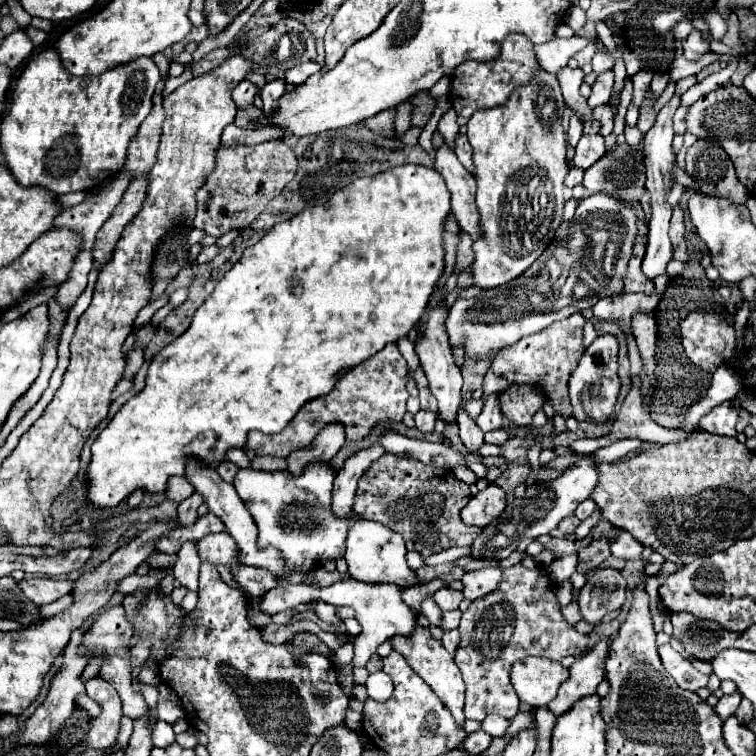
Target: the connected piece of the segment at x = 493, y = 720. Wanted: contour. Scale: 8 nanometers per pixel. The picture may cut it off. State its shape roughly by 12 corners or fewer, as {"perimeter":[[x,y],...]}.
{"perimeter":[[488,714],[482,730],[490,736],[502,736],[510,724],[500,716]]}

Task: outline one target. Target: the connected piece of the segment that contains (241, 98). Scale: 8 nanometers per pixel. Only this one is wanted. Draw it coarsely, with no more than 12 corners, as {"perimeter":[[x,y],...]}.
{"perimeter":[[248,80],[234,88],[232,100],[240,110],[254,102],[254,84]]}

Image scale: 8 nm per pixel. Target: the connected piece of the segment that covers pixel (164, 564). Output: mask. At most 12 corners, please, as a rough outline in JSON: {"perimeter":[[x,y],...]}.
{"perimeter":[[154,552],[146,560],[152,568],[168,568],[176,556]]}

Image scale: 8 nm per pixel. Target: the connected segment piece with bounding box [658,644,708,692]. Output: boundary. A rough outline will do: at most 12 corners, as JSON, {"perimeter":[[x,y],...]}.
{"perimeter":[[670,644],[658,648],[666,672],[680,688],[696,692],[708,684],[688,658]]}

